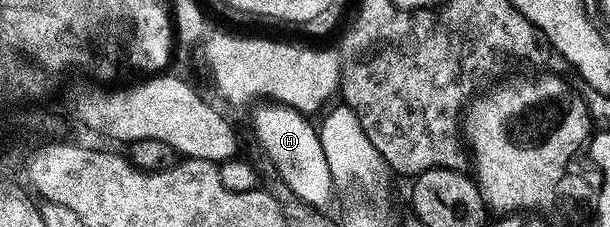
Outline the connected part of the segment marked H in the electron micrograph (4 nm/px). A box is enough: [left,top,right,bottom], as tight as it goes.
[253,103,335,210]

